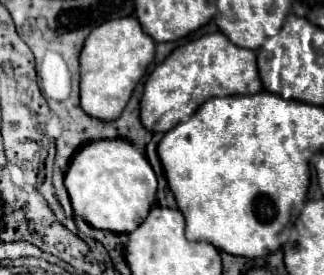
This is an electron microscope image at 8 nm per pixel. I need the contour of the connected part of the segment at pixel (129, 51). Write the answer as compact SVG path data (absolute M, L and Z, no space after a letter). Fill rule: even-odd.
M135 16L107 20L85 40L81 52L81 106L93 118L117 118L125 108L135 84L143 78L155 54L155 42L143 32Z

